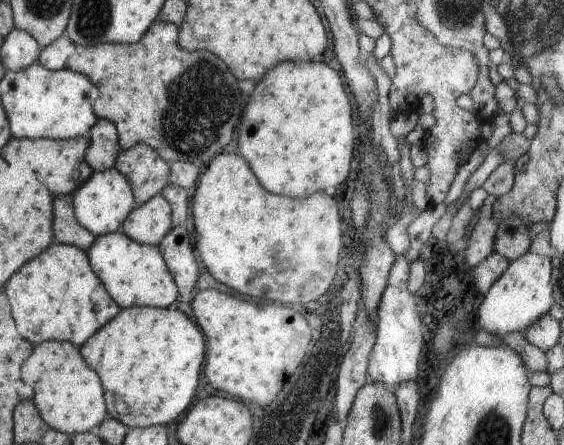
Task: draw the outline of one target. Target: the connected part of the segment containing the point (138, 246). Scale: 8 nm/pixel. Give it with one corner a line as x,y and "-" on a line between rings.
118,230
116,233
96,237
94,244
88,248
87,255
92,270
120,308
136,306
168,308
174,300
178,300
180,288
176,286
172,274
168,272
164,257
157,246
130,240

